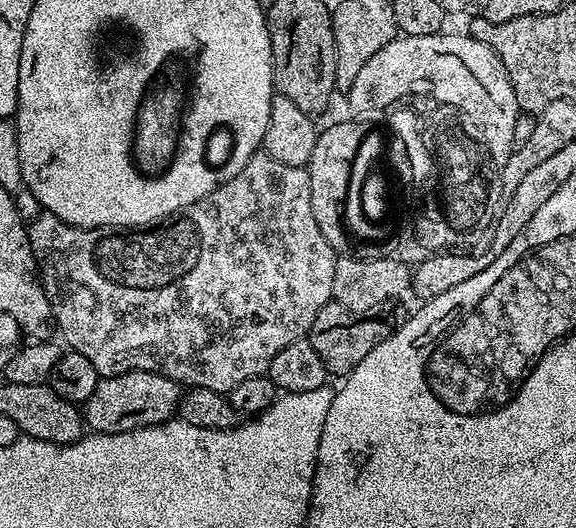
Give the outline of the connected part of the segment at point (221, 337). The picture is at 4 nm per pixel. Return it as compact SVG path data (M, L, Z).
M266 154L251 157L243 166L243 170L235 174L235 178L220 181L206 196L191 202L191 206L144 230L72 228L55 214L42 211L38 219L28 225L27 231L33 259L37 262L41 286L45 289L53 311L56 331L57 328L61 331L60 339L72 351L83 354L83 358L87 358L87 362L95 366L97 375L101 378L128 372L154 372L171 378L182 386L206 388L227 394L247 378L266 375L275 354L279 354L283 346L291 346L291 342L308 337L315 322L315 314L319 314L319 310L323 310L323 306L333 300L335 262L338 253L334 252L327 238L323 238L319 222L315 222L315 210L311 210L308 171L304 167L284 165L283 162L276 161Z

